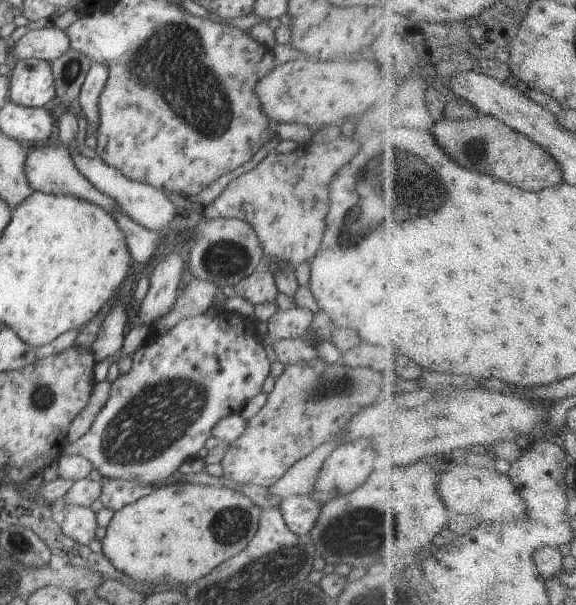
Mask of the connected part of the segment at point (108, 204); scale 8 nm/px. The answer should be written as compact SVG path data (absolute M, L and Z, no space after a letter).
M58 143L54 145L36 145L27 154L27 160L23 164L23 170L25 170L25 180L27 180L27 186L31 186L32 192L43 192L43 194L69 194L69 196L75 196L79 200L85 200L89 204L95 204L99 208L103 208L105 212L109 213L109 216L113 216L113 212L122 213L121 208L117 200L99 192L79 172L76 164L67 147L59 146Z

